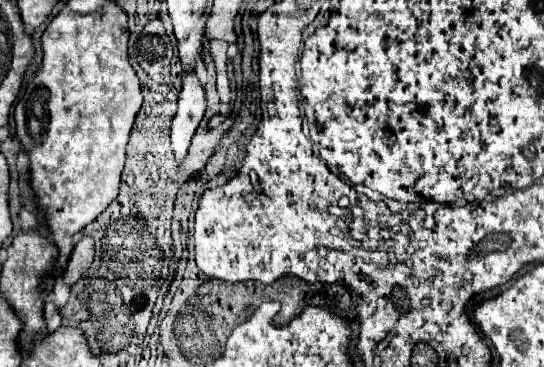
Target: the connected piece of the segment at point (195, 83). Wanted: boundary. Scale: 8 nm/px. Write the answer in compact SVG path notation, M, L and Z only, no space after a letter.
M184 73L184 85L178 99L178 111L174 115L172 133L170 133L176 163L182 163L182 159L186 157L192 137L202 121L204 109L206 109L206 99L204 99L204 87L200 79L194 73Z

